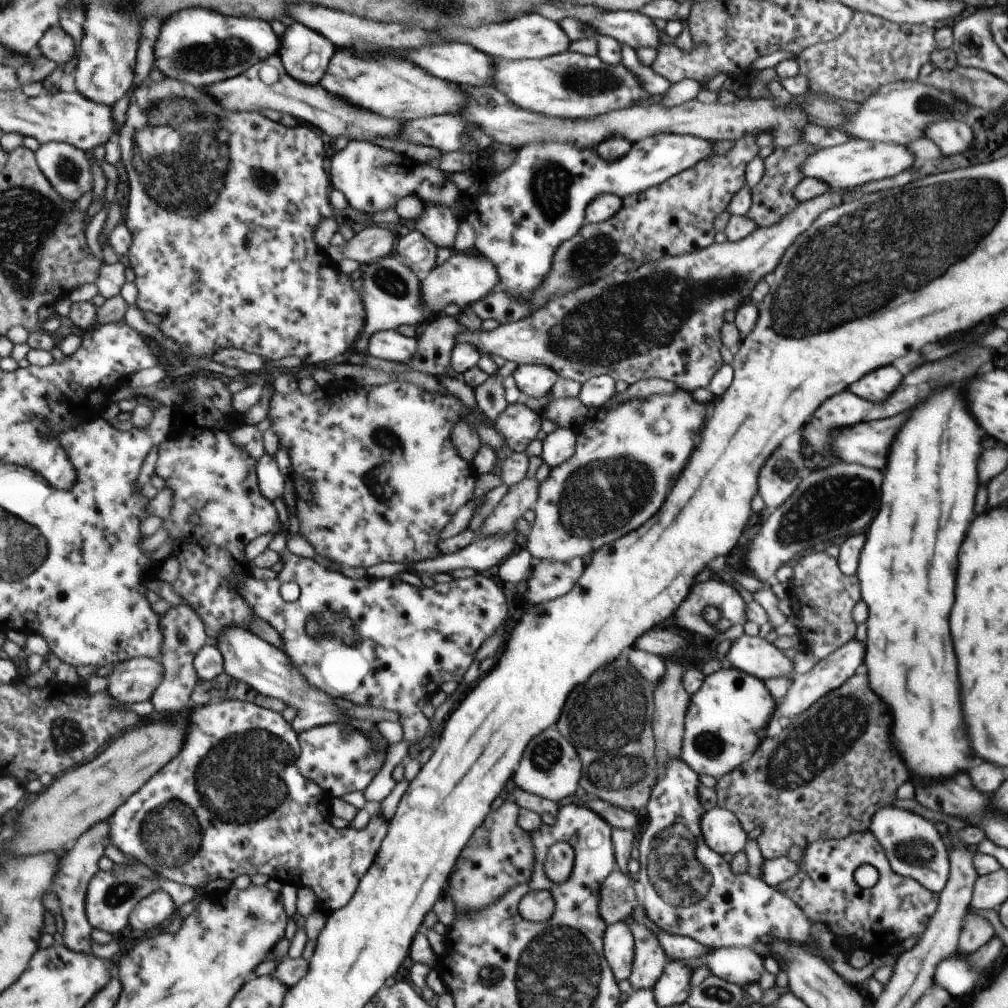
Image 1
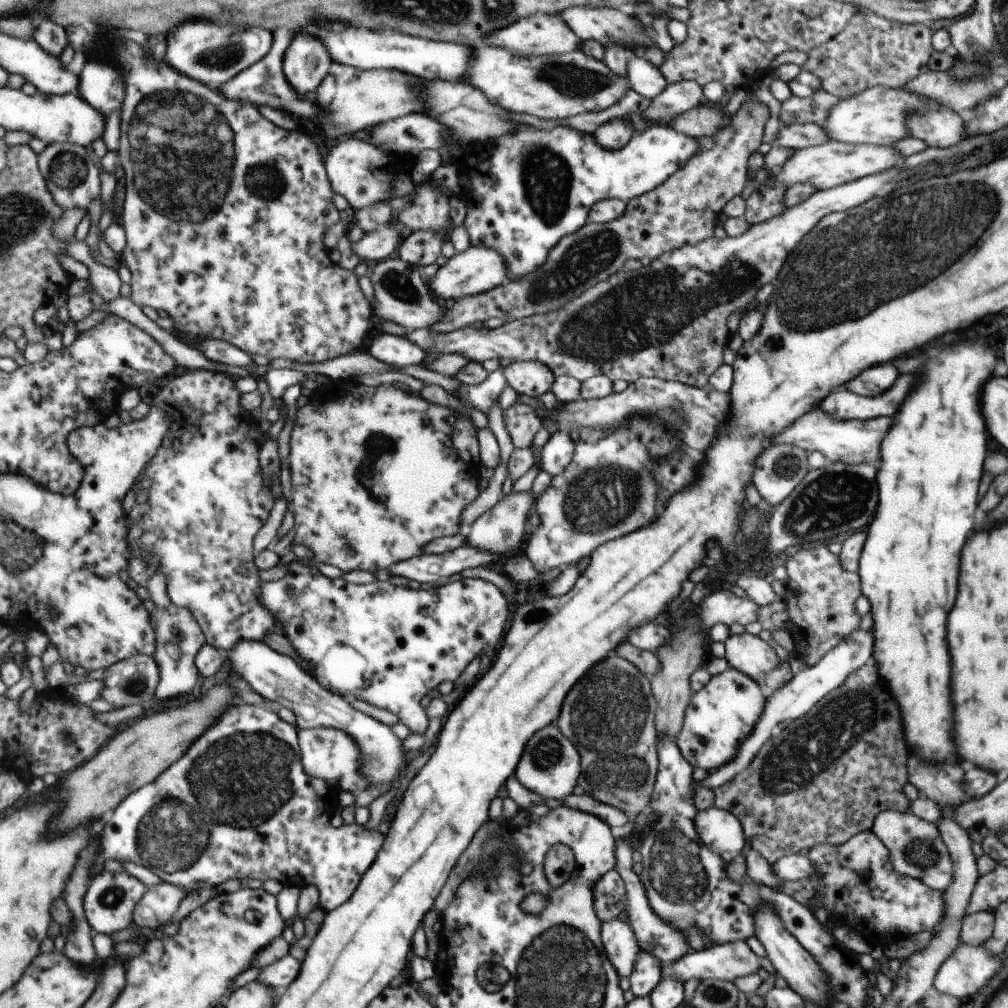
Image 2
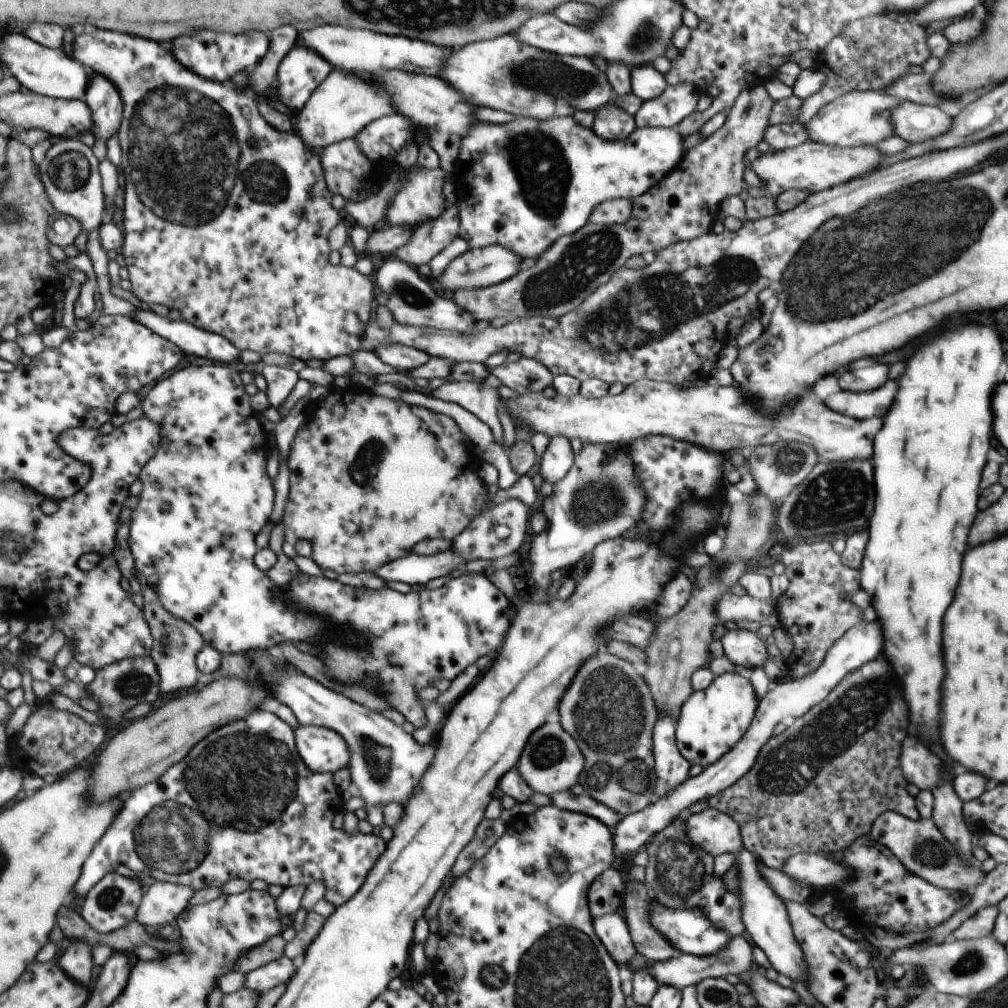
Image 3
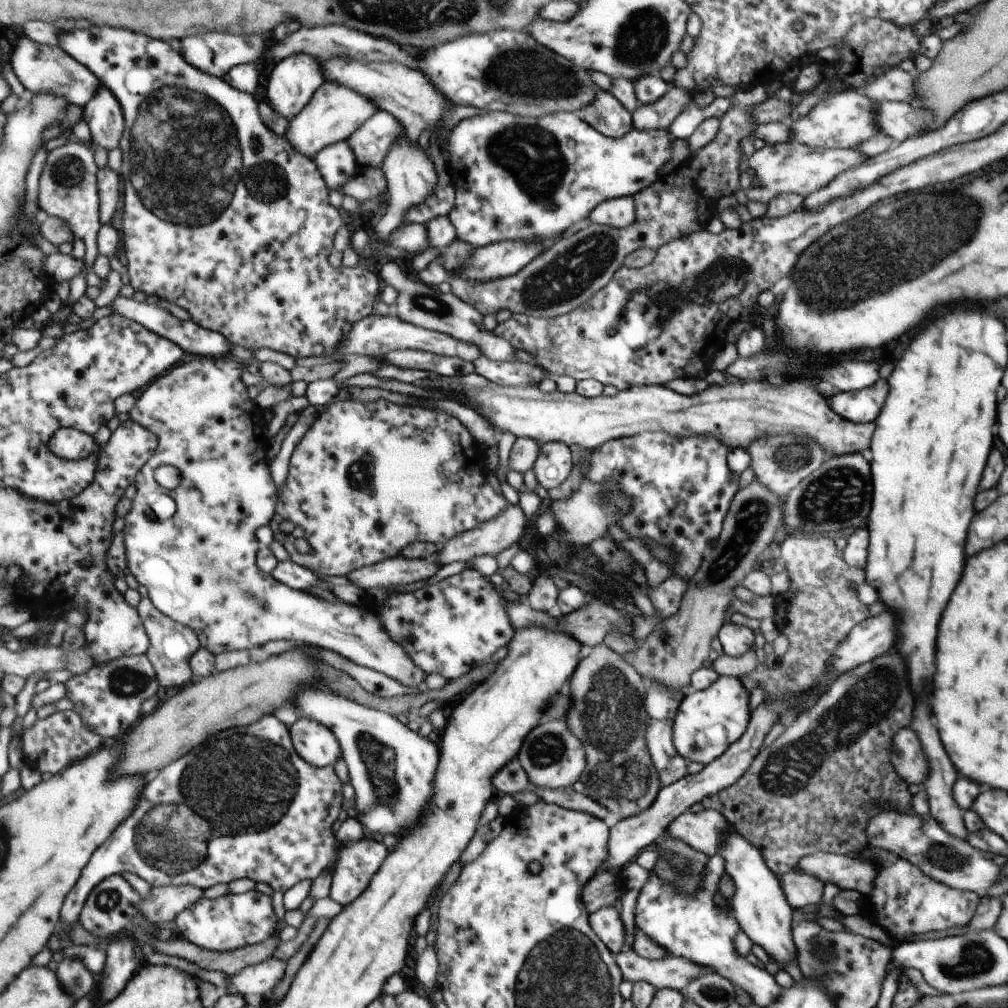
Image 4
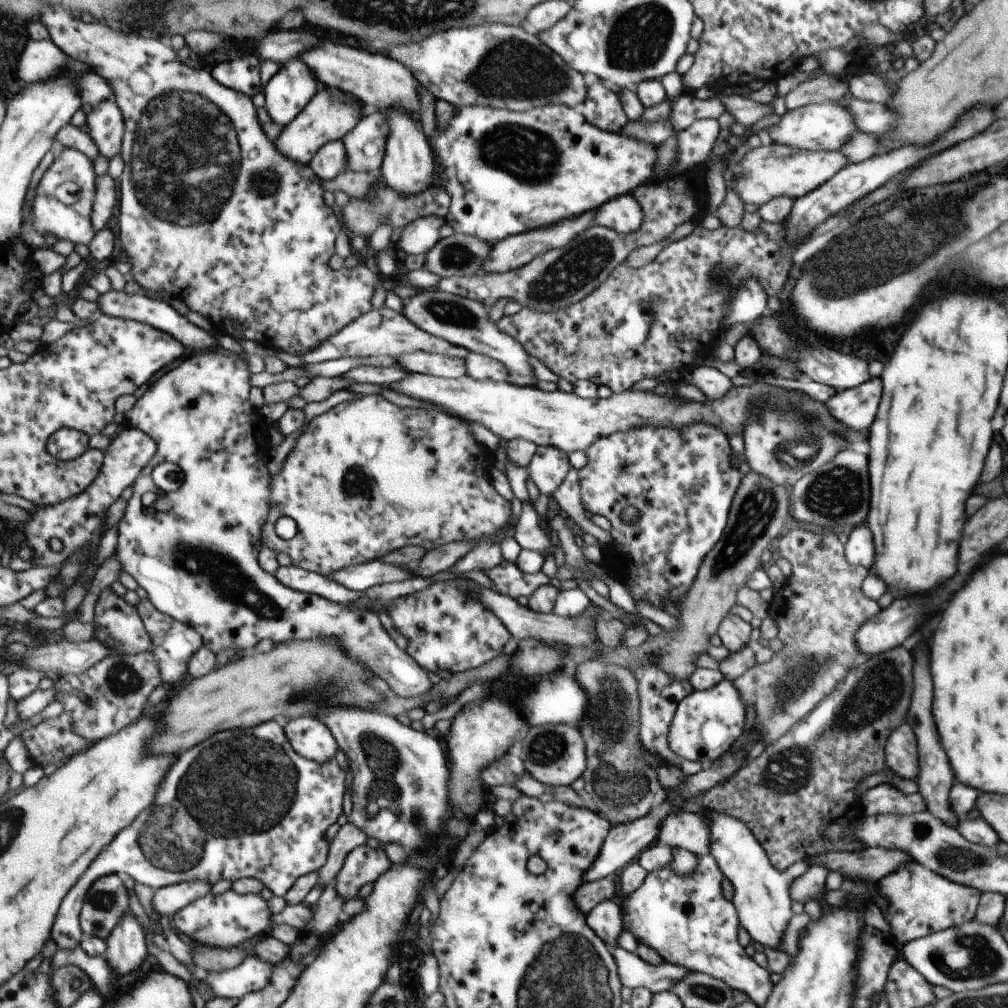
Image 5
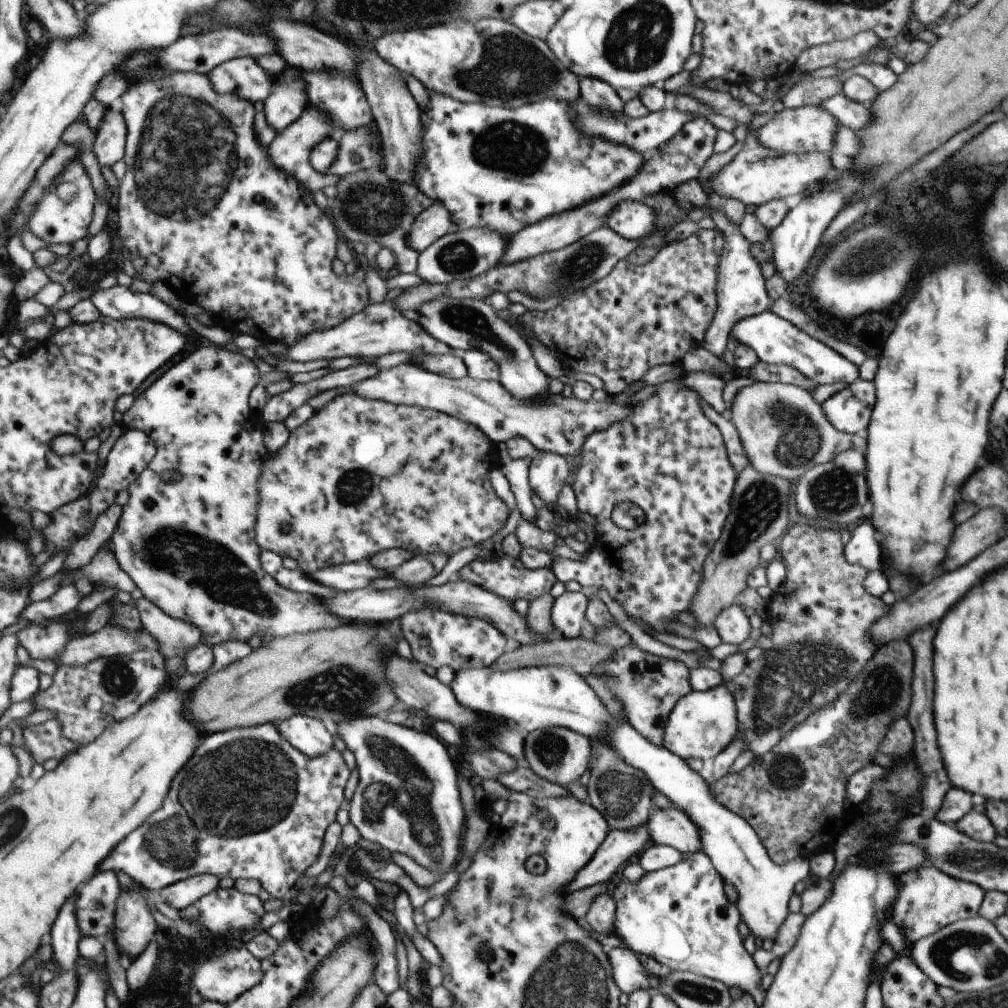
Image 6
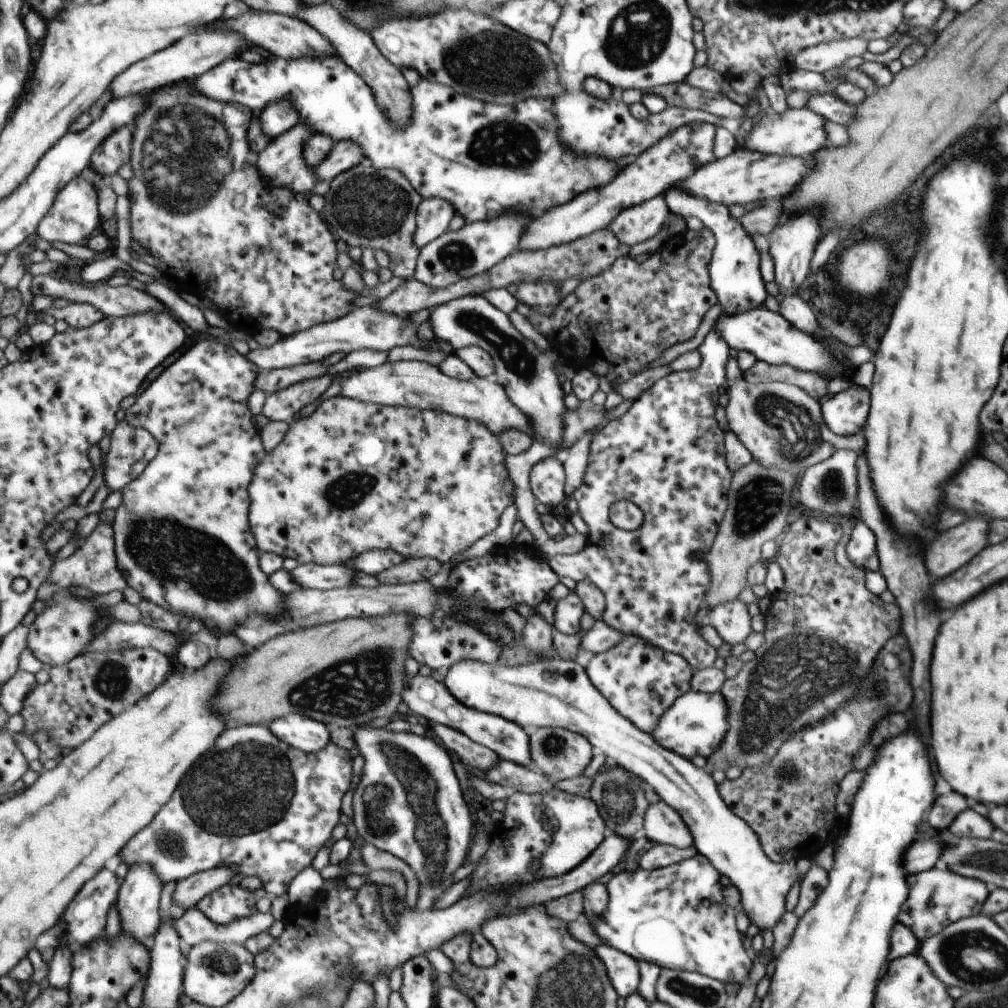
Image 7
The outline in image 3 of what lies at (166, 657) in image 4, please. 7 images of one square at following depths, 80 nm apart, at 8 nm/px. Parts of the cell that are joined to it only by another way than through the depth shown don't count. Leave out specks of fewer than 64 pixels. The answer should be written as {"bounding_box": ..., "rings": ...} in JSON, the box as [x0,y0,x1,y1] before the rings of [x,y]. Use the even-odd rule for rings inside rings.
{"bounding_box":[141,584,207,694],"rings":[[[146,584],[141,594],[145,599],[142,609],[154,634],[155,644],[152,659],[158,664],[160,688],[163,688],[163,694],[193,688],[197,684],[197,680],[199,680],[198,654],[207,645],[204,636],[199,632],[198,628],[195,628],[195,625],[175,616],[167,607],[164,607],[155,587]]]}

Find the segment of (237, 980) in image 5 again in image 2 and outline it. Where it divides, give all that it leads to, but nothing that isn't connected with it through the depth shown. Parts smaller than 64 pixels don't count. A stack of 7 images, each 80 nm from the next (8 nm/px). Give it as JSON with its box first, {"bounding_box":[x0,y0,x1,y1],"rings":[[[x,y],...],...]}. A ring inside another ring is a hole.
{"bounding_box":[257,955,301,992],"rings":[[[295,955],[284,956],[275,964],[266,966],[257,977],[257,981],[261,981],[267,986],[277,988],[277,992],[285,992],[301,974],[301,962],[295,958]]]}

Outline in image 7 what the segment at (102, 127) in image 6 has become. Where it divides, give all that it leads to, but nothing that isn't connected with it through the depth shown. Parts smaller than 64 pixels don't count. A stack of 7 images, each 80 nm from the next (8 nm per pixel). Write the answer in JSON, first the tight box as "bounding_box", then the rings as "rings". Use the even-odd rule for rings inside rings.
{"bounding_box":[90,126,134,177],"rings":[[[131,126],[119,127],[99,145],[90,168],[106,177],[115,174],[123,164],[130,164],[134,132]]]}

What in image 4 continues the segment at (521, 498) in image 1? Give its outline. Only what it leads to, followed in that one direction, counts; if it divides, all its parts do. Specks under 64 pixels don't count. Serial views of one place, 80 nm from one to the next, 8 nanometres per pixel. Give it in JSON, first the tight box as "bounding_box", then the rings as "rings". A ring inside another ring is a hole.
{"bounding_box":[435,504,526,567],"rings":[[[509,504],[499,514],[493,518],[479,523],[475,528],[466,530],[463,534],[456,534],[451,537],[444,545],[440,545],[435,555],[437,555],[440,567],[450,562],[468,562],[475,556],[497,556],[503,548],[518,544],[526,527],[526,518],[518,505]]]}

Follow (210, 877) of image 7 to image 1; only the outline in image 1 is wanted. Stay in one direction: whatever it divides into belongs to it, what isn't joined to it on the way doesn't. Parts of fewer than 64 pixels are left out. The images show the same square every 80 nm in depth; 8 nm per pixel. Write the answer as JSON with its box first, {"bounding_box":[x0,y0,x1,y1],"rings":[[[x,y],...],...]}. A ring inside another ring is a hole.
{"bounding_box":[130,890,175,931],"rings":[[[157,890],[134,908],[130,916],[130,925],[142,931],[151,930],[163,924],[167,918],[171,918],[175,907],[173,898],[167,892]]]}

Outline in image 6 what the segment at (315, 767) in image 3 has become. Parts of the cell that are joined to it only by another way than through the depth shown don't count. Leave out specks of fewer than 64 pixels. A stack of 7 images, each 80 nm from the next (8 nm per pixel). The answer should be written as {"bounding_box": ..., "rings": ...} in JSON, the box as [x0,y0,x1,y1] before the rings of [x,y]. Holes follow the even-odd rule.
{"bounding_box":[277,716,335,758],"rings":[[[293,716],[291,720],[277,726],[295,748],[311,758],[326,755],[335,744],[334,735],[329,734],[325,724],[309,716]]]}

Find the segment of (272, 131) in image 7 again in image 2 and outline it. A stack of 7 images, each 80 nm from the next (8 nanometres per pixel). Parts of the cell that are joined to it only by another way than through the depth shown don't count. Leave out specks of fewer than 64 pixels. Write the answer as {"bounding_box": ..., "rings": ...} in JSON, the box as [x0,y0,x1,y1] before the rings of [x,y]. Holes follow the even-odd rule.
{"bounding_box":[284,30,332,94],"rings":[[[299,30],[285,51],[284,71],[289,82],[302,94],[315,93],[329,74],[332,59],[327,46],[311,32]]]}

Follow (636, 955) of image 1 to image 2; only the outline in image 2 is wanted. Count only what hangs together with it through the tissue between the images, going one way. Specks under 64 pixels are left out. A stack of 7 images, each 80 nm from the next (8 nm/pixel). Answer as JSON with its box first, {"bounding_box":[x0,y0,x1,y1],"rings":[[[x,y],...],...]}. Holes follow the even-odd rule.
{"bounding_box":[628,950,661,997],"rings":[[[639,950],[628,976],[630,990],[634,997],[647,996],[659,982],[661,966],[647,951]]]}

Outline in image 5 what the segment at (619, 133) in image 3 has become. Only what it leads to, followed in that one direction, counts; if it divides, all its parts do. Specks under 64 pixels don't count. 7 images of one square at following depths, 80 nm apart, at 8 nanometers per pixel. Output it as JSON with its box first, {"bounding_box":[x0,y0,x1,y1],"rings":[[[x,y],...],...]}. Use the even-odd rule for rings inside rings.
{"bounding_box":[582,79,628,134],"rings":[[[588,79],[587,99],[582,105],[583,118],[605,132],[617,134],[628,121],[618,96],[599,80]]]}

